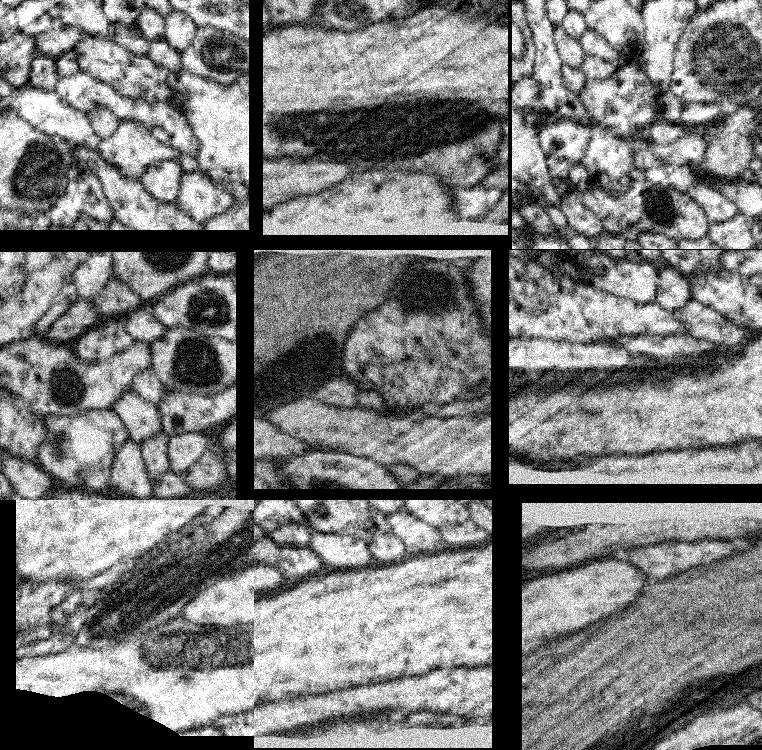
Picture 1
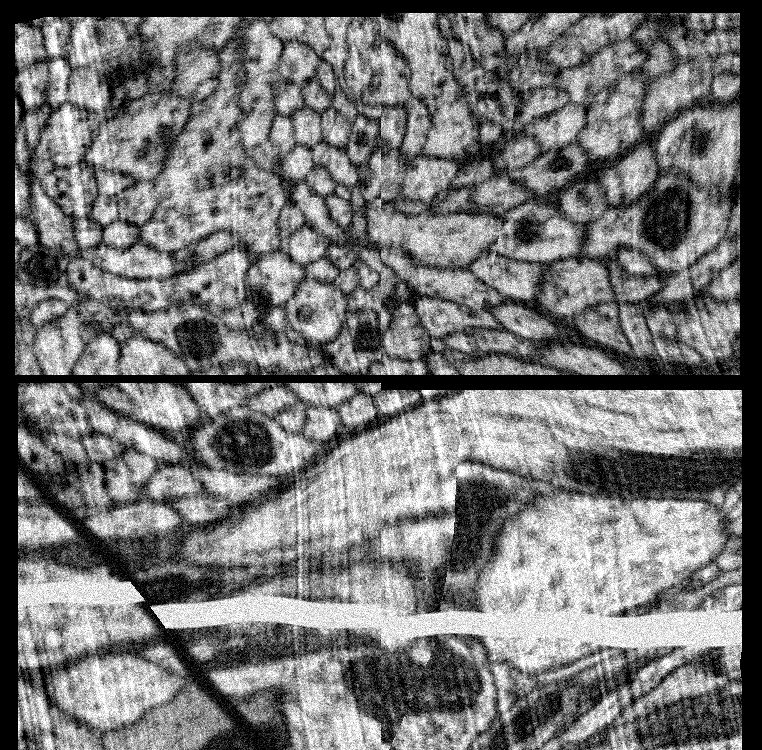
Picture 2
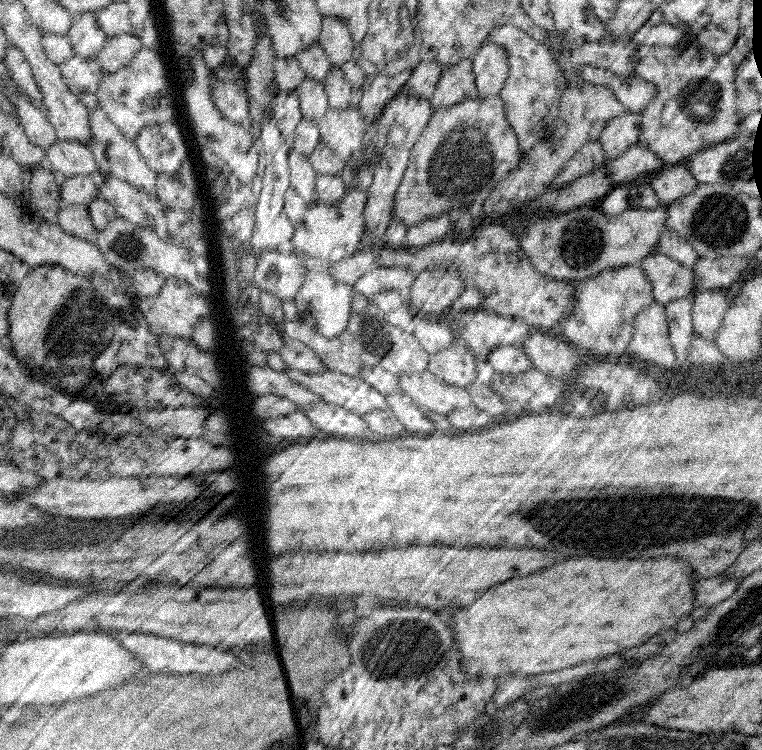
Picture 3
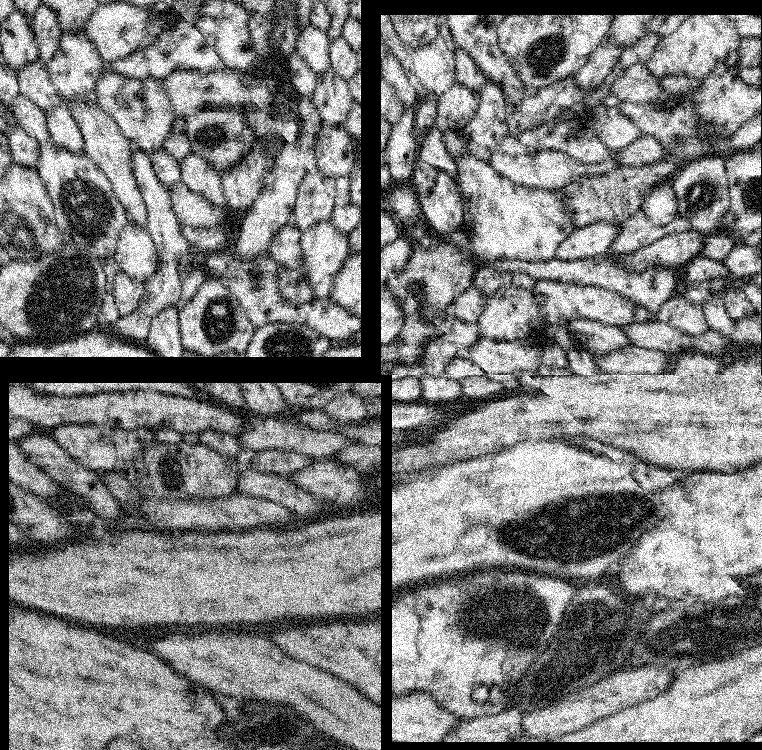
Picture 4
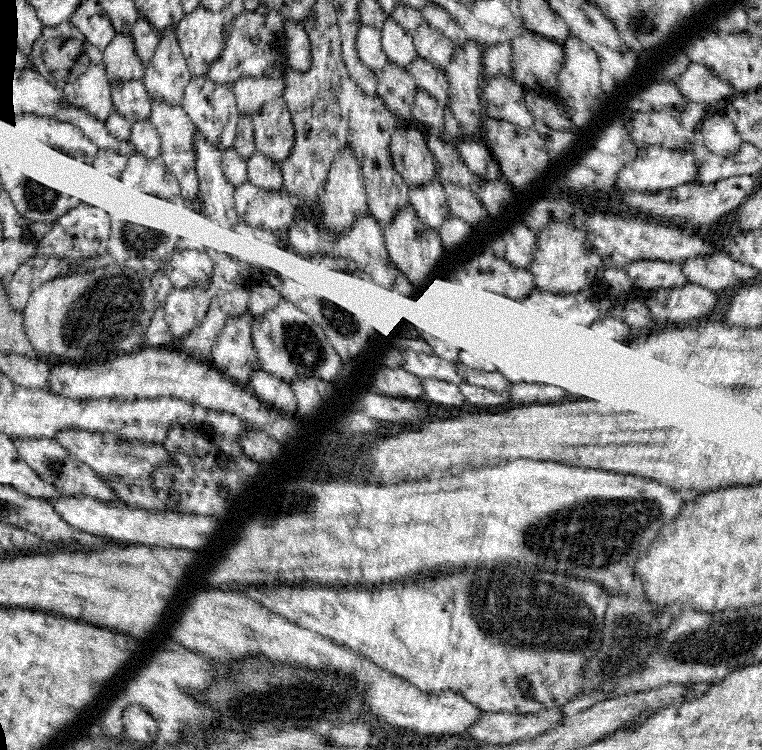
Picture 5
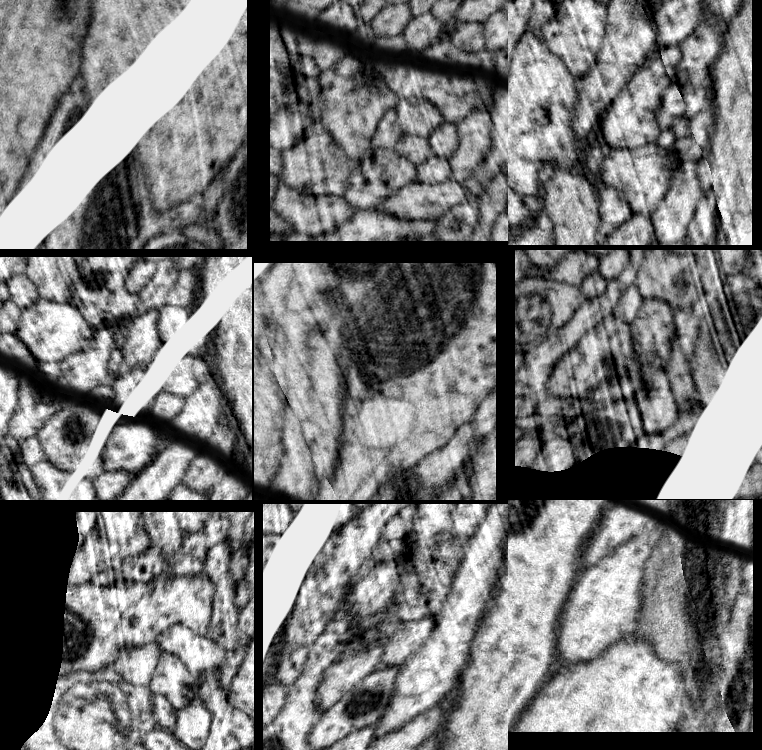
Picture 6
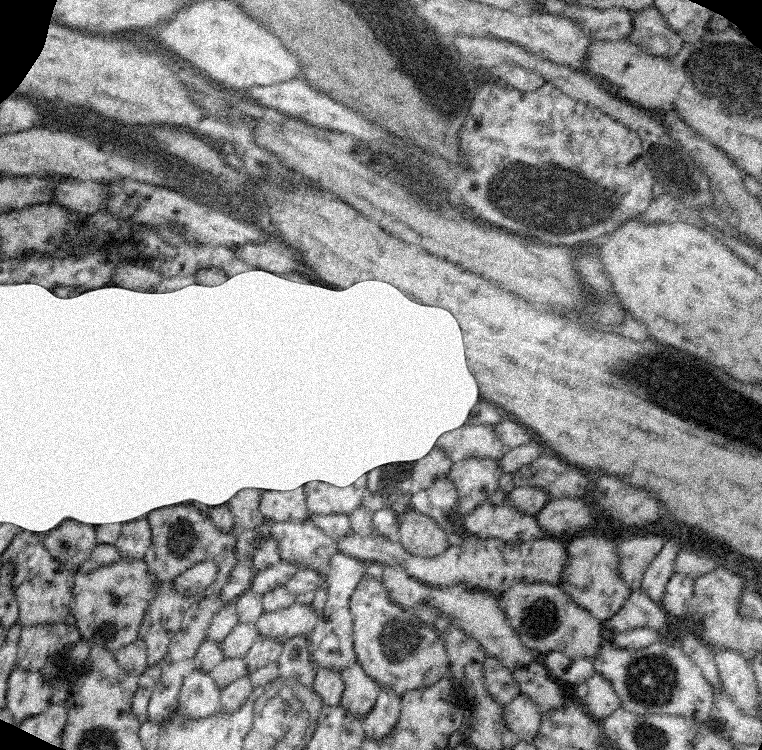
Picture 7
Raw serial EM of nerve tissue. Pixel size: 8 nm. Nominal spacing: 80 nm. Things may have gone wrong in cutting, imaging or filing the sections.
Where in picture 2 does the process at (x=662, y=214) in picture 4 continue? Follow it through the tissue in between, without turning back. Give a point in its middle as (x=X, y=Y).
(x=582, y=202)

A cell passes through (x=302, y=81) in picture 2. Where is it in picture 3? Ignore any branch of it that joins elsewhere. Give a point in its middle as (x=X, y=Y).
(x=297, y=25)

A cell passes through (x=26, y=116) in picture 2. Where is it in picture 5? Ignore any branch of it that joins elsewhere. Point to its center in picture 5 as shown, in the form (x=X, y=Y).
(x=167, y=78)

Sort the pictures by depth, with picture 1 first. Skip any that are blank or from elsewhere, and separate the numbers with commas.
1, 3, 7, 2, 6, 5, 4

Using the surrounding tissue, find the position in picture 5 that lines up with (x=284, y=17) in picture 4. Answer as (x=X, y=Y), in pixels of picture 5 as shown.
(x=334, y=24)

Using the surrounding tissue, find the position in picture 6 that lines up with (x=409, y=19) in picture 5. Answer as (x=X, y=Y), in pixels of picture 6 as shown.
(x=380, y=4)

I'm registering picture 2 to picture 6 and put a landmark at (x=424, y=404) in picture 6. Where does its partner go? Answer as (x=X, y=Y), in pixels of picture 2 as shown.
(x=347, y=735)

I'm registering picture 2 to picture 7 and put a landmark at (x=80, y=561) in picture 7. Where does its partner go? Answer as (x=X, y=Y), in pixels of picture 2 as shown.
(x=90, y=169)

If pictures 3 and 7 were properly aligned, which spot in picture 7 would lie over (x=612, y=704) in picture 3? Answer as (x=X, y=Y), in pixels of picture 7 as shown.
(x=758, y=216)

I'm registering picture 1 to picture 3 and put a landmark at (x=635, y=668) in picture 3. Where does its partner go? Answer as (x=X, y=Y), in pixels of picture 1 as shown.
(x=183, y=560)

